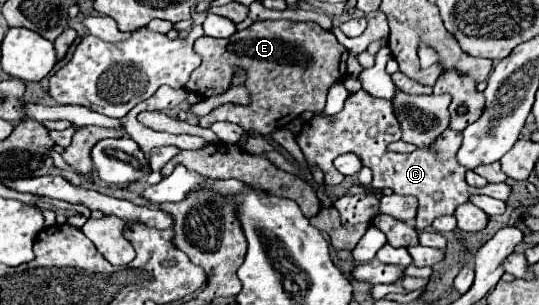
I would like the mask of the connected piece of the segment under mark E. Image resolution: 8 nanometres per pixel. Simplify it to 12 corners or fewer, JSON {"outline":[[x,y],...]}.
{"outline":[[257,21],[199,37],[185,89],[207,99],[245,71],[249,105],[199,119],[269,135],[325,107],[347,49],[317,23]]}

